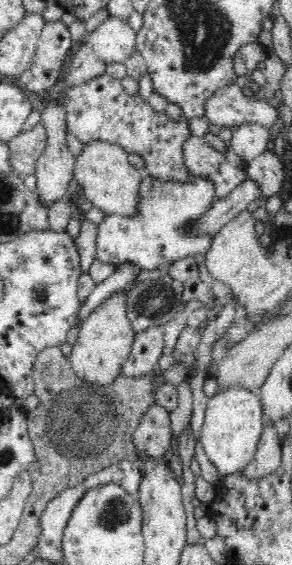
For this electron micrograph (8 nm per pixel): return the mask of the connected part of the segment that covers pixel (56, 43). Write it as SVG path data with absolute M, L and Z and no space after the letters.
M50 21L43 25L34 59L27 70L18 77L17 84L33 98L42 96L54 87L70 51L73 38L69 28L62 22Z

